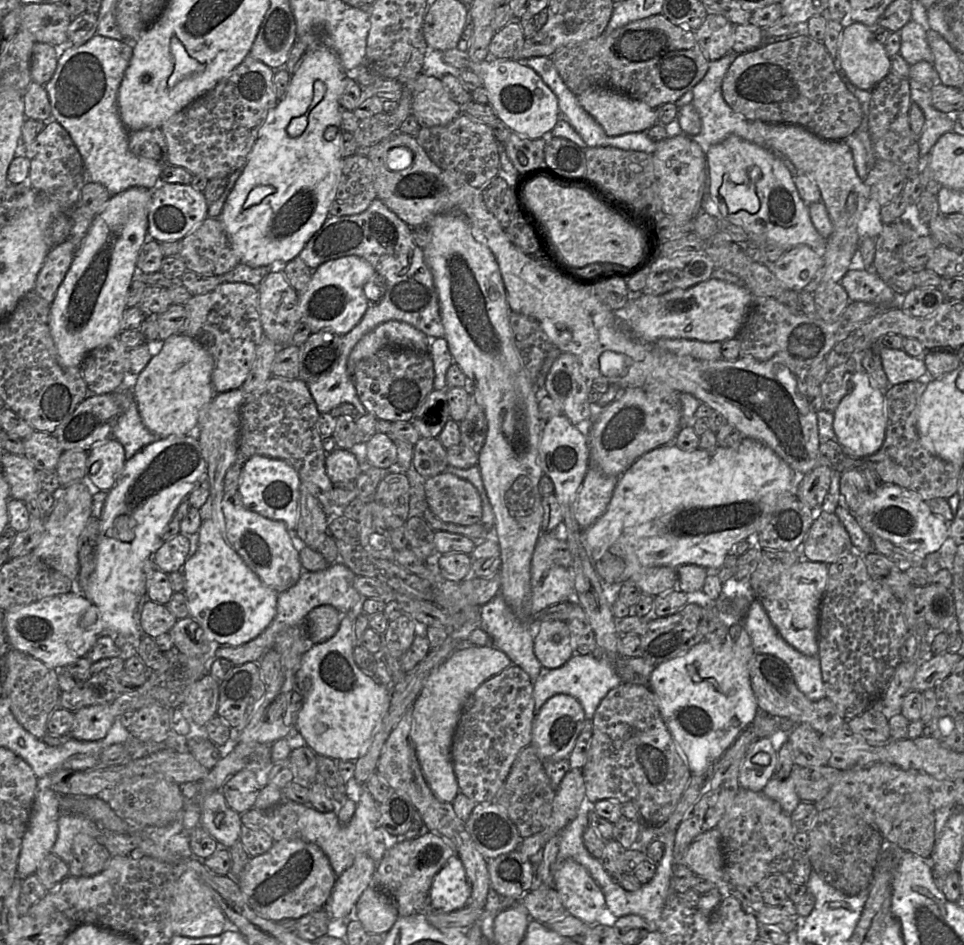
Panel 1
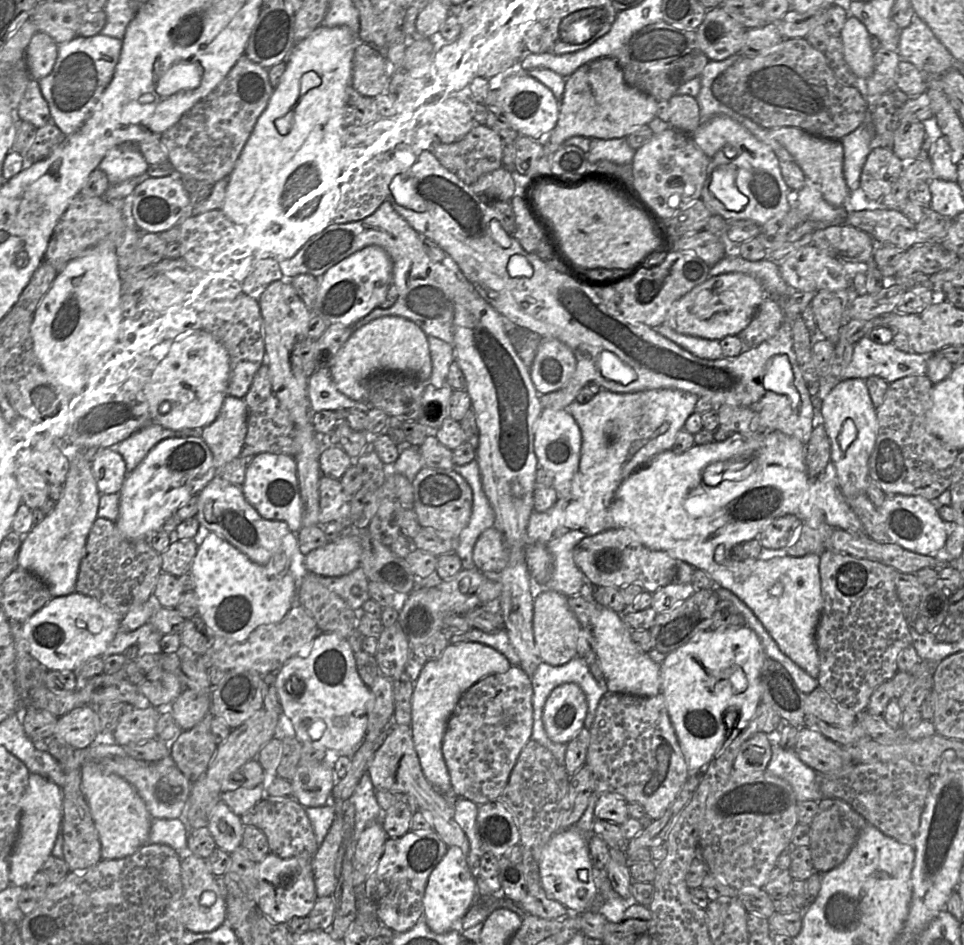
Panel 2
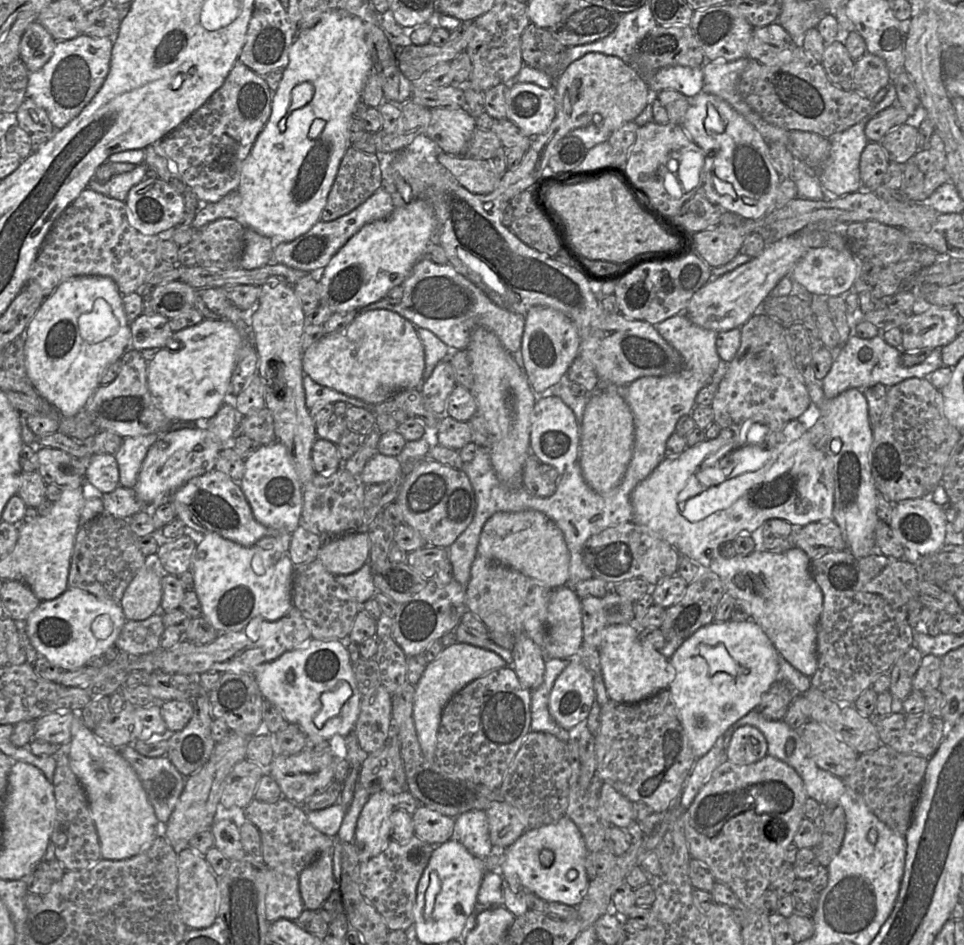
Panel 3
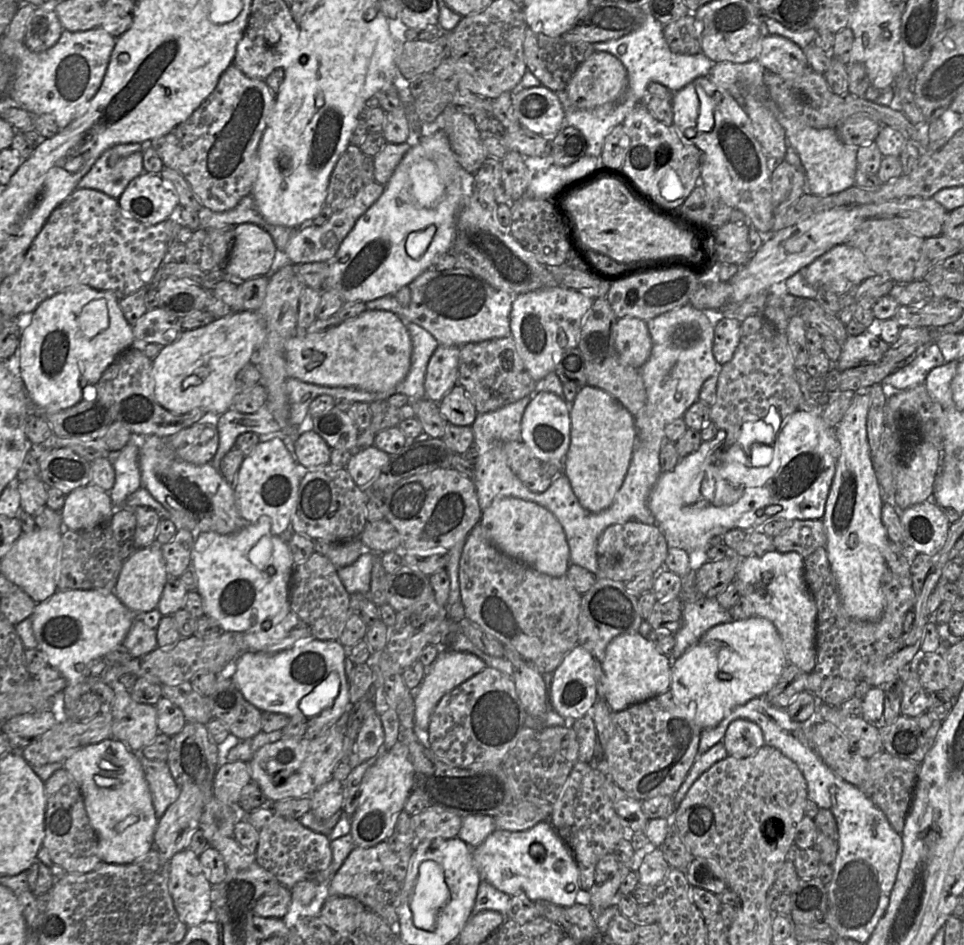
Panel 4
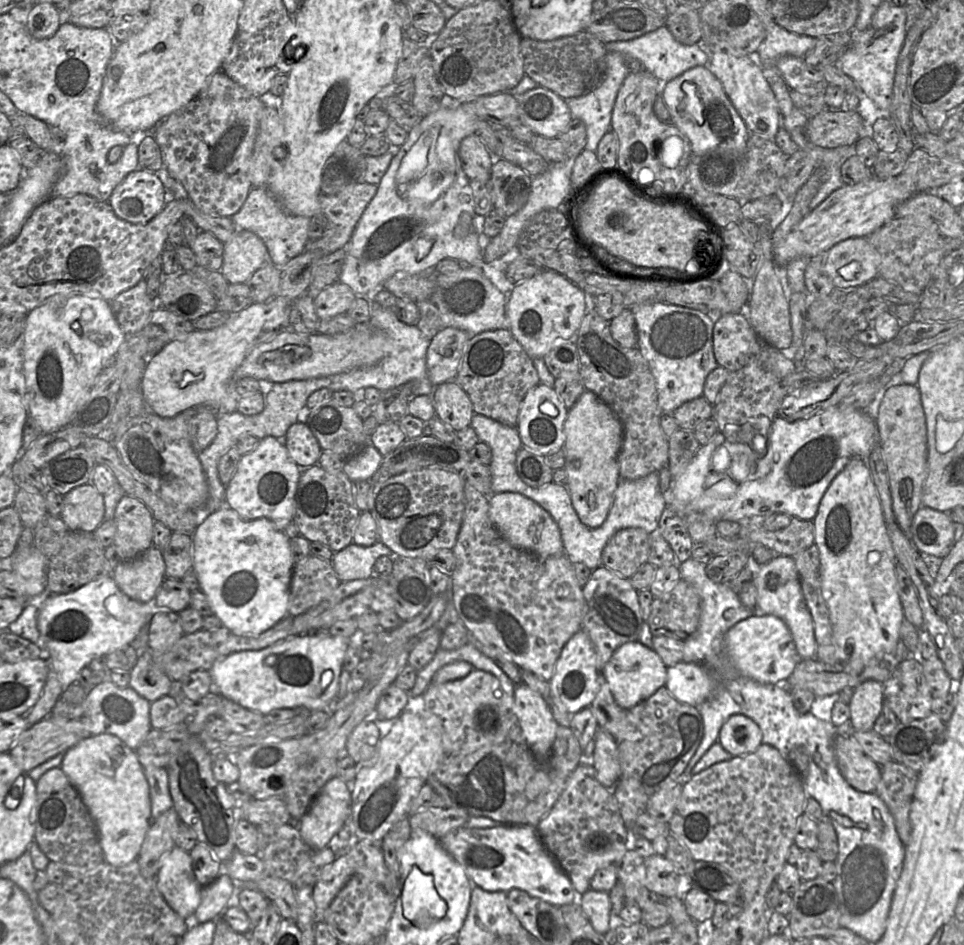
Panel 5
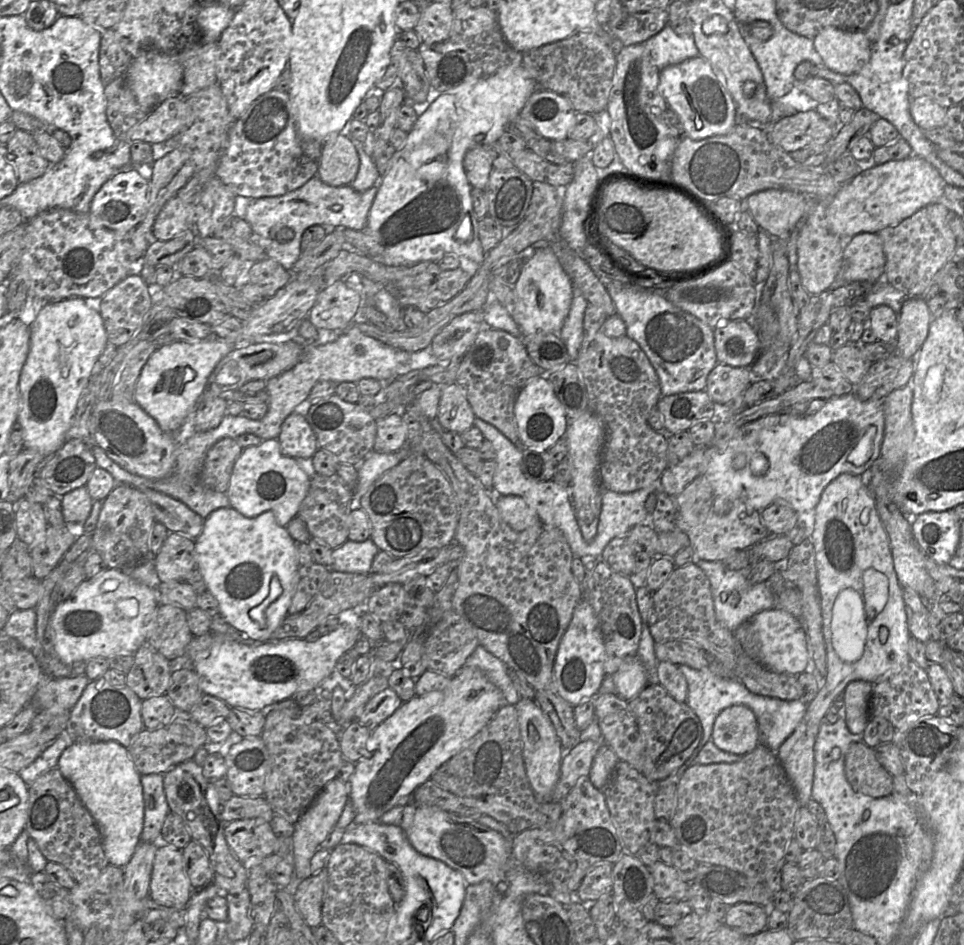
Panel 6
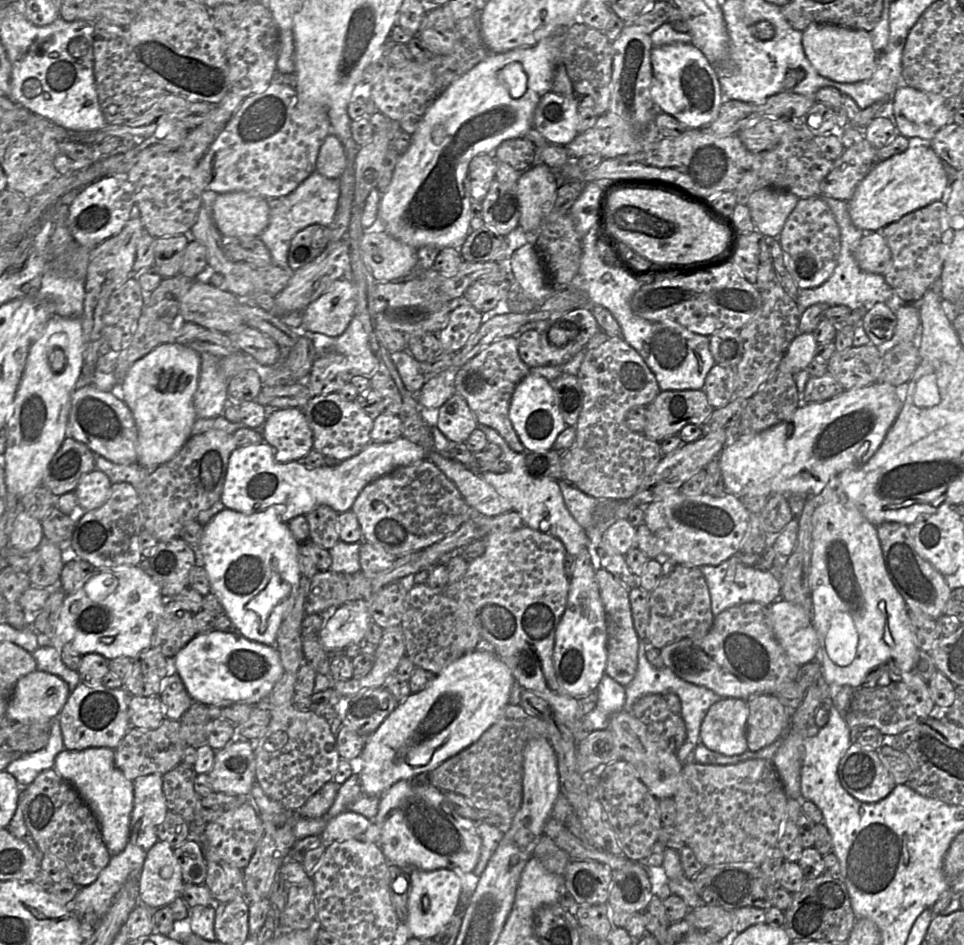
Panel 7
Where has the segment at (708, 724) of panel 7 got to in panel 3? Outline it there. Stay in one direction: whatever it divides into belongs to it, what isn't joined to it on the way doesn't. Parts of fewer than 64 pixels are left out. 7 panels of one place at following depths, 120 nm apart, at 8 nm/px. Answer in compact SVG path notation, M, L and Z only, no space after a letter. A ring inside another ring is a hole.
M743 725L733 731L726 758L738 765L749 765L767 754L768 743L764 734L755 726Z

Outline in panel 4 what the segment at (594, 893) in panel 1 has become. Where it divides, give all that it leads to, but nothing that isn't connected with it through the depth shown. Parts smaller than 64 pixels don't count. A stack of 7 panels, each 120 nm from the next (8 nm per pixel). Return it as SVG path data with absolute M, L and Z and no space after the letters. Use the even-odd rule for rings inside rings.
M549 820L539 822L524 831L514 832L496 829L481 845L473 849L473 859L481 880L487 881L509 896L525 894L531 901L547 901L561 907L570 907L576 903L577 894L581 889L579 868L573 853Z

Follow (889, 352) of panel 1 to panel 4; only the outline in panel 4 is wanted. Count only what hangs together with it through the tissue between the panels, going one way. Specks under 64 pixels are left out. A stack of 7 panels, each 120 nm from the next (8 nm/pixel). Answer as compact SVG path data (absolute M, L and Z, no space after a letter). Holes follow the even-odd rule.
M865 331L860 335L848 335L842 344L841 355L833 367L840 372L864 364L878 363L890 345L880 336ZM931 342L909 365L885 377L881 384L893 386L896 391L924 384L929 372L945 362L936 342Z

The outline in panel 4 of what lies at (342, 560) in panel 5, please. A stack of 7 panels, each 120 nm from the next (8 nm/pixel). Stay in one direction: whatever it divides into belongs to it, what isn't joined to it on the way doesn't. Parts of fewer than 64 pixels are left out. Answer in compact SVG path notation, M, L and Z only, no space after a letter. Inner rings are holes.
M365 551L351 565L337 569L338 577L349 594L368 595L376 554L378 553Z

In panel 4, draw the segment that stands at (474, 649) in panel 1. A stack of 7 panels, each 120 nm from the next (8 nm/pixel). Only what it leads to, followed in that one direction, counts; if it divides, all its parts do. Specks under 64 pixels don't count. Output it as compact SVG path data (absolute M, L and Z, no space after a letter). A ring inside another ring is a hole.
M440 651L436 660L426 667L425 676L419 687L411 689L416 690L415 692L411 691L415 704L414 722L416 726L423 731L428 731L431 715L442 697L486 667L483 660L471 653Z

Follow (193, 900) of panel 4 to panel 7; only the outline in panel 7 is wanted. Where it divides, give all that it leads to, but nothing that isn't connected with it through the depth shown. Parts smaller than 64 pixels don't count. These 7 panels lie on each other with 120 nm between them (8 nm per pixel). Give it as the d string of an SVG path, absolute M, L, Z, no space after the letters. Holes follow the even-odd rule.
M158 841L148 851L139 878L139 902L158 909L181 897L184 880L173 849Z

